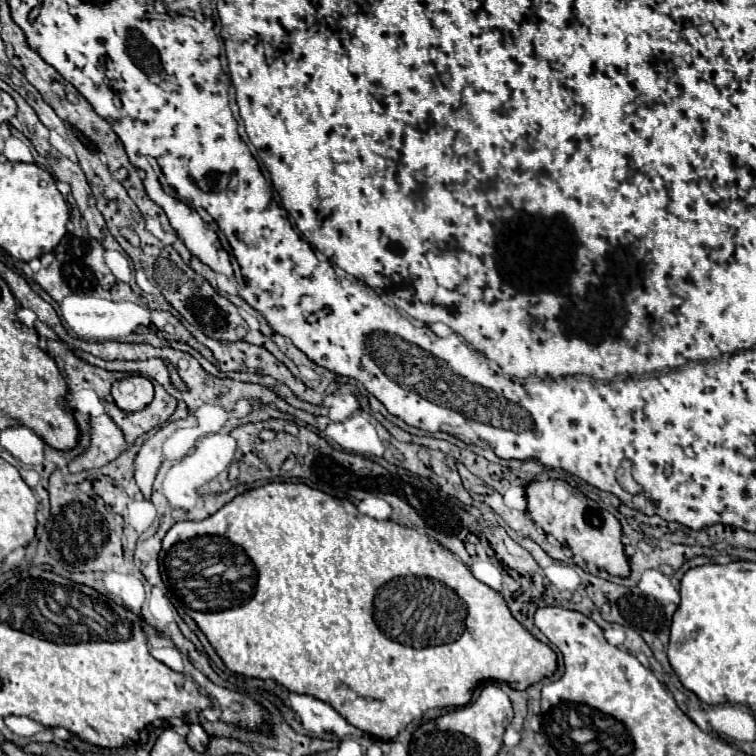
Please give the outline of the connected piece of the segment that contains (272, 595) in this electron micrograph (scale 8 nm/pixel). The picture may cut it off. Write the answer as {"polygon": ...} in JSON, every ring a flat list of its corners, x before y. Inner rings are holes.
{"polygon":[[271,482,271,484,259,486,259,488,247,490,247,492,243,492,243,494,237,494,229,504,225,504,221,510,217,510,213,516,209,516,209,518,205,518,205,520,199,520,199,522,185,520,185,522,173,524,171,530,165,534,163,544,161,544,159,570,161,570,163,584,167,586,167,590,169,590,169,592,173,594,173,598,175,598,175,606,177,606,177,598,179,598,181,604,183,604,183,608,185,608,185,614,195,620,195,624,201,628,201,632,207,636,207,640,211,642,211,646,215,648,215,652,219,654,219,658,223,660,223,664,225,664,231,672,237,672,237,674,249,676,249,678,261,678,261,680,271,678,271,680,275,680,277,684,281,684,283,688,287,688,289,692,295,692,295,694,309,694,309,696,313,696,313,698,317,698,317,700,323,700,323,702,331,704,351,726,355,726,355,728,367,732,369,736,373,736,373,738,377,738,377,740,383,740,383,742,393,740,407,724,411,724,415,718,419,718,423,712,427,712,427,710,431,710,431,708,447,708,447,706,465,706,465,704,469,704,471,694,473,694,473,690,475,690,475,686,477,686,479,682,489,682,489,680,491,680,491,682,505,682,505,684,509,684,509,686,513,686,513,688,517,688,517,690,525,690,527,686,539,682,539,680,545,678,545,676,551,676,551,674,557,670,555,652,553,652,547,644,543,644,543,642,539,642,535,636,531,636,531,634,511,616,511,612,509,612,509,608,507,608,507,604,505,604,505,600,501,598,499,592,495,592,495,590,491,590,487,584,479,582,479,580,469,572,469,568,467,568,465,564,461,564,459,560,455,560,455,556,453,556,449,550,445,550,443,546,439,546,439,542,429,540,427,534,423,534,423,532,419,532,419,530,415,530,415,528,399,526,399,524,393,522,393,520,375,520,375,518,369,518,369,516,361,514,349,500,345,500,345,498,333,498,333,496,329,496,329,494,325,494,325,492,321,492,321,490,309,488,309,486,305,486,305,484]]}

